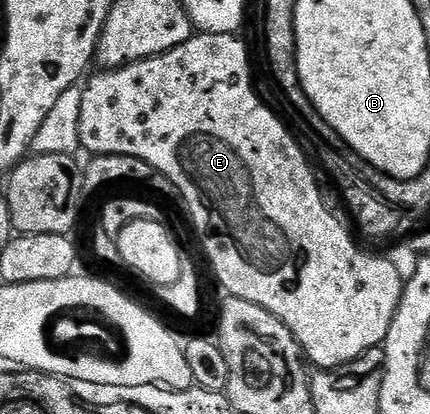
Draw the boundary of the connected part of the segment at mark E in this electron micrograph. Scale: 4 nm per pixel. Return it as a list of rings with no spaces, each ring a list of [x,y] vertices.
[[[197,32],[186,43],[174,47],[165,53],[147,57],[144,61],[135,61],[120,69],[96,71],[87,78],[82,88],[82,116],[78,119],[78,135],[80,149],[88,155],[134,155],[134,159],[142,159],[142,163],[150,163],[150,167],[160,176],[165,177],[174,188],[180,192],[188,213],[192,216],[192,225],[200,236],[200,245],[225,289],[225,294],[241,297],[250,303],[260,305],[270,315],[277,317],[300,344],[303,356],[309,362],[313,361],[316,369],[337,369],[340,365],[350,363],[361,357],[366,351],[381,348],[390,331],[390,323],[400,306],[406,282],[398,275],[388,255],[379,257],[376,253],[367,253],[356,246],[352,238],[353,230],[343,225],[334,214],[328,213],[324,206],[324,197],[320,194],[320,185],[304,158],[298,142],[292,138],[292,133],[276,118],[272,109],[267,109],[260,102],[256,89],[252,86],[252,69],[248,66],[248,49],[240,42],[239,36],[230,33]]]

